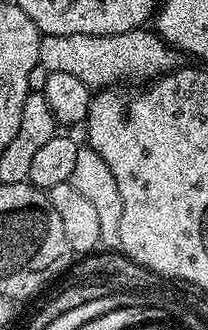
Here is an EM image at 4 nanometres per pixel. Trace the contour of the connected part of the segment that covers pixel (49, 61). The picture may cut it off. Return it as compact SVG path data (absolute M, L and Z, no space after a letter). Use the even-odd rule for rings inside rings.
M141 27L105 37L45 33L40 39L40 63L51 71L61 69L78 75L89 87L112 87L117 84L115 81L147 82L169 72L177 64L177 54L155 32L146 30Z

